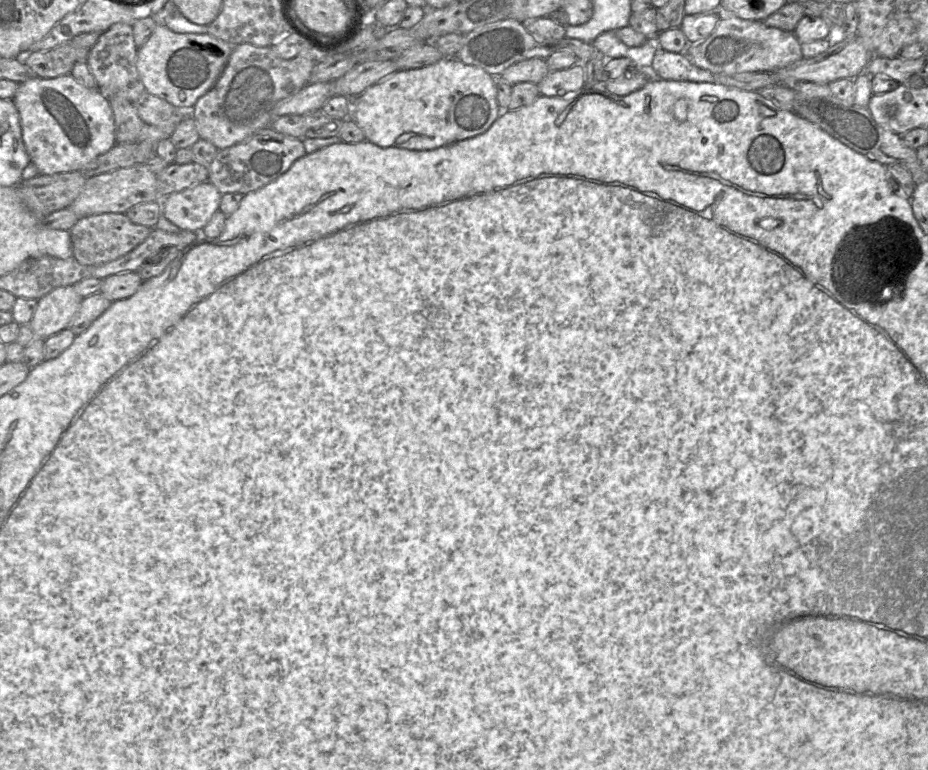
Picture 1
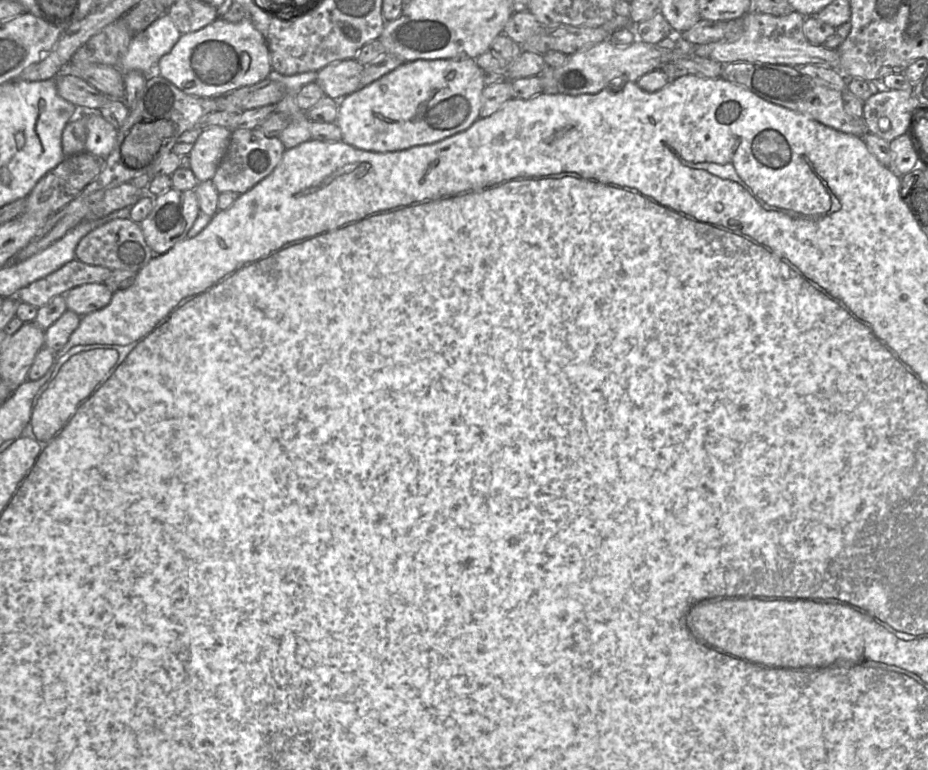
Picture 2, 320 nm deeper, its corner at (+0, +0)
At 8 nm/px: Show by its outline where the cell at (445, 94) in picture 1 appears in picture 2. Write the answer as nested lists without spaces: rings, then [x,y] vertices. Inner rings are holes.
[[[472,58],[405,62],[378,80],[339,100],[336,124],[341,130],[343,142],[364,151],[385,153],[434,144],[467,130],[480,118],[484,88],[482,70]]]

